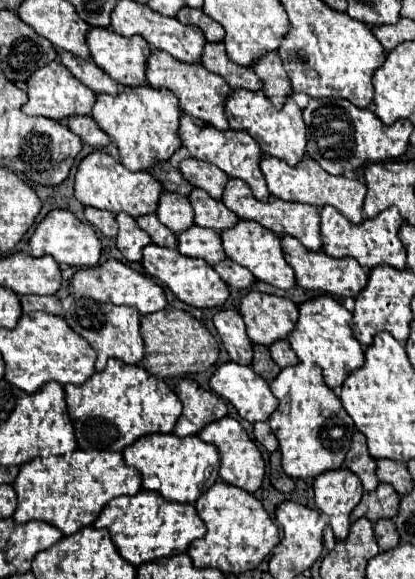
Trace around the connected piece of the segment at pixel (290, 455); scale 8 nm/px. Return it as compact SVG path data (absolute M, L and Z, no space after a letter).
M296 363L284 367L270 383L270 389L279 400L278 408L270 415L270 427L280 443L284 473L296 479L312 479L322 471L342 467L350 449L354 421L344 411L336 393L324 383L318 365Z

